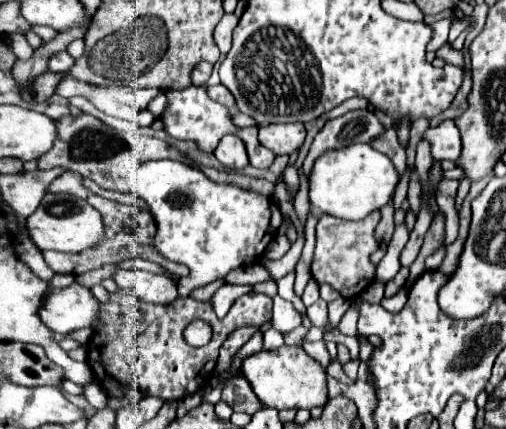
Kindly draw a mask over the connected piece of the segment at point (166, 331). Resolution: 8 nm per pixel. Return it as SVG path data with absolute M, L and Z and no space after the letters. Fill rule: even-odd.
M118 289L110 293L110 299L106 303L100 303L98 319L92 323L92 337L88 345L88 365L94 371L96 381L104 387L108 407L112 411L118 411L122 407L138 407L138 403L144 397L160 397L162 401L178 401L182 397L188 397L200 389L206 387L210 377L214 375L214 367L218 361L218 349L226 341L226 337L238 329L238 327L260 327L266 321L270 321L272 315L272 299L262 293L248 293L234 301L228 315L224 319L218 319L210 301L196 301L192 297L176 297L170 305L154 305L140 301L138 295L126 289ZM196 319L202 319L212 325L212 341L204 347L190 347L184 341L184 327Z

